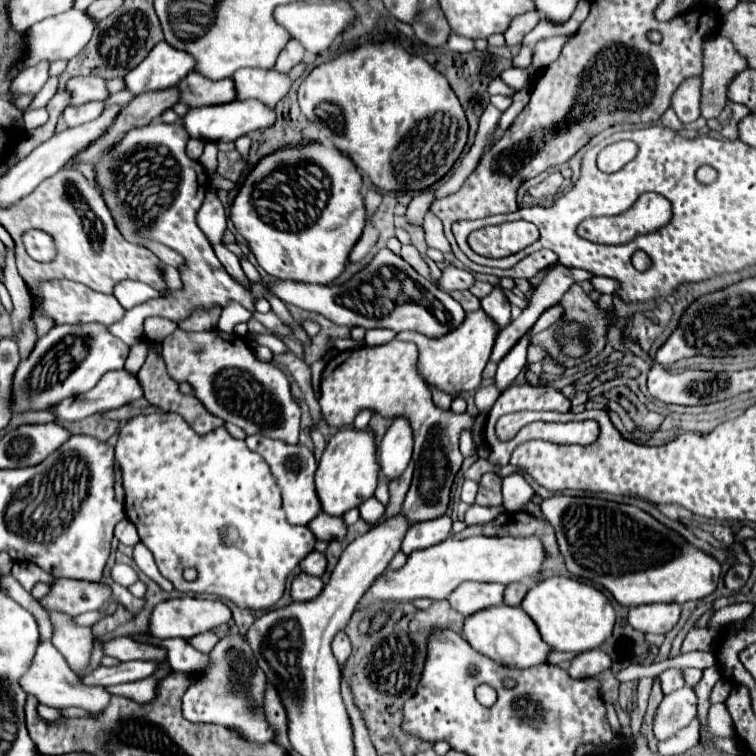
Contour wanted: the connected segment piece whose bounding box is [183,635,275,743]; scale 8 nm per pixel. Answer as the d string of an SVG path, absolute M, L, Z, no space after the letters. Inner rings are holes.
M229 635L221 639L211 651L211 665L205 673L199 675L199 681L193 683L183 695L183 717L191 723L215 723L229 729L239 731L243 737L253 743L269 743L273 741L273 731L263 715L263 691L267 679L259 665L255 665L255 657L251 657L251 649L247 649L247 641L243 635ZM255 701L257 709L251 711L249 703Z

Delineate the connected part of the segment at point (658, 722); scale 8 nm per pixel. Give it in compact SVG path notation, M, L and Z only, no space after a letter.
M685 685L683 689L677 689L661 701L655 717L655 735L665 741L679 729L691 723L691 719L697 715L697 695L693 687Z

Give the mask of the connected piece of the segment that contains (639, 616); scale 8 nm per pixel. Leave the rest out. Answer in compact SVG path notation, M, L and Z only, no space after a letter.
M651 603L629 609L629 623L633 629L643 633L667 633L671 631L681 615L677 603Z

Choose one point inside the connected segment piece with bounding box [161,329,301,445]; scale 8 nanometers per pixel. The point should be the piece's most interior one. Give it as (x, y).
(226, 377)

